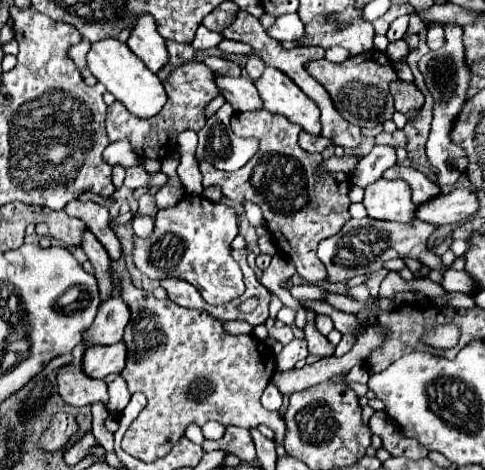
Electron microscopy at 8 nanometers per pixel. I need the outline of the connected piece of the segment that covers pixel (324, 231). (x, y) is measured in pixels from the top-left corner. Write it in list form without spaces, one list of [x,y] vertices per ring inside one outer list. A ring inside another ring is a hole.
[[[271,115],[272,121],[237,121],[231,119],[231,129],[239,137],[257,137],[261,141],[259,153],[249,161],[247,167],[235,173],[223,173],[203,161],[199,169],[203,173],[203,187],[217,185],[221,193],[231,201],[251,199],[263,211],[263,219],[277,249],[295,263],[297,273],[309,281],[317,283],[323,279],[323,263],[317,257],[319,241],[333,237],[351,219],[349,215],[349,187],[351,179],[347,173],[329,173],[317,179],[317,167],[323,161],[321,155],[311,155],[297,145],[299,125],[287,121],[285,117]]]

